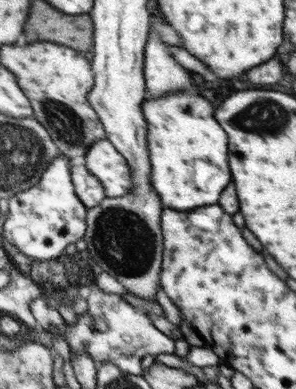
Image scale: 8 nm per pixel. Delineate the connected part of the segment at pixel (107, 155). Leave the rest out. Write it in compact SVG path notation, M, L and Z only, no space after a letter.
M106 139L95 141L87 150L84 162L87 170L103 185L107 198L121 198L131 194L133 181L130 166L111 145L111 141Z

